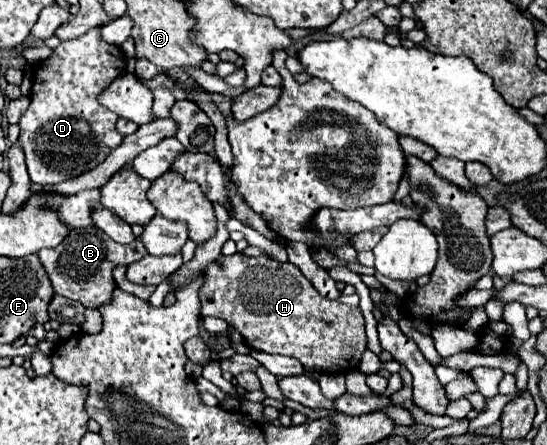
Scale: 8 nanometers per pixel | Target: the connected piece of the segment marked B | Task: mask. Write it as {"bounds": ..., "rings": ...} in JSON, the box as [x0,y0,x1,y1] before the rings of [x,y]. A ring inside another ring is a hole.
{"bounds":[38,227,146,309],"rings":[[[98,227],[72,229],[68,233],[68,239],[64,239],[58,247],[42,249],[38,253],[40,263],[48,271],[48,279],[52,279],[54,293],[80,301],[84,307],[92,307],[92,309],[96,309],[96,307],[108,303],[108,299],[112,299],[112,289],[116,287],[114,279],[112,279],[112,269],[118,263],[130,265],[144,255],[146,255],[146,249],[140,239],[136,239],[130,245],[120,245],[120,243],[108,239],[108,235],[104,235],[104,231],[100,231]]]}

